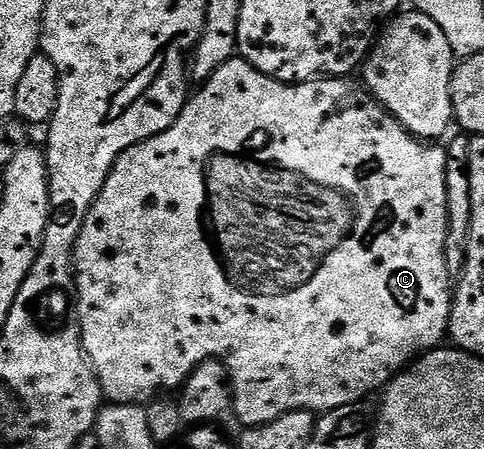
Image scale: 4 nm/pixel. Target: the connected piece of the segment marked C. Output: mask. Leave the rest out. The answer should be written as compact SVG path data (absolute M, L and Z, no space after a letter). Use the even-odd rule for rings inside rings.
M233 58L225 62L202 85L199 93L192 95L187 105L181 110L177 122L169 126L161 134L125 150L117 158L111 168L109 178L105 178L105 186L101 186L101 194L93 202L89 214L85 214L85 222L81 226L81 234L77 234L73 271L75 273L75 291L77 293L77 315L79 318L79 333L83 339L83 349L91 369L99 383L104 397L113 404L138 404L150 401L160 394L167 394L170 388L182 389L183 384L193 374L197 366L207 360L220 360L231 375L231 390L233 393L233 413L240 420L240 425L254 426L268 424L290 412L314 412L322 414L329 410L337 410L341 406L358 404L368 399L370 392L378 393L424 352L430 352L444 343L449 326L449 314L453 299L453 278L445 266L445 234L447 233L447 191L445 190L445 170L447 169L447 148L424 142L418 136L405 130L395 116L390 116L386 108L378 103L362 83L351 78L316 78L307 80L304 84L282 84L279 80L261 74L252 64L242 58Z

